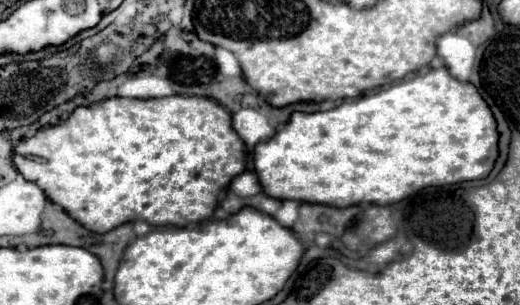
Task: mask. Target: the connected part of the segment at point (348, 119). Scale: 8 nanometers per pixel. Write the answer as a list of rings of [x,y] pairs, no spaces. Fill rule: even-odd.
[[[433,68],[423,76],[417,74],[413,80],[395,82],[377,94],[357,98],[357,102],[343,100],[329,112],[295,112],[283,130],[253,150],[255,172],[267,196],[335,208],[349,208],[361,202],[387,206],[429,186],[483,180],[493,170],[497,158],[499,132],[489,104],[471,82],[453,78],[445,68]]]

